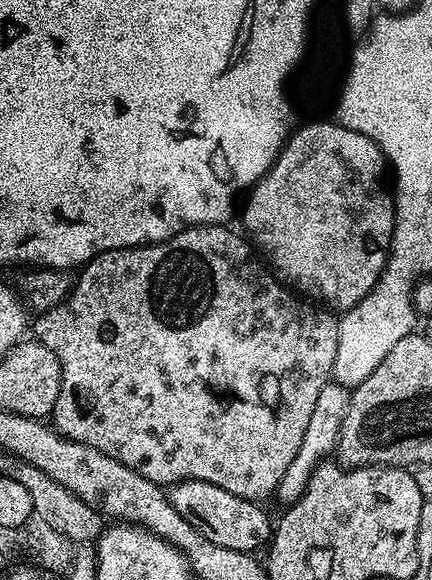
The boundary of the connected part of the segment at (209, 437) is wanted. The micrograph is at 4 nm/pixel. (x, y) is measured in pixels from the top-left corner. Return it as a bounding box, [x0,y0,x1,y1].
[34,224,340,503]

